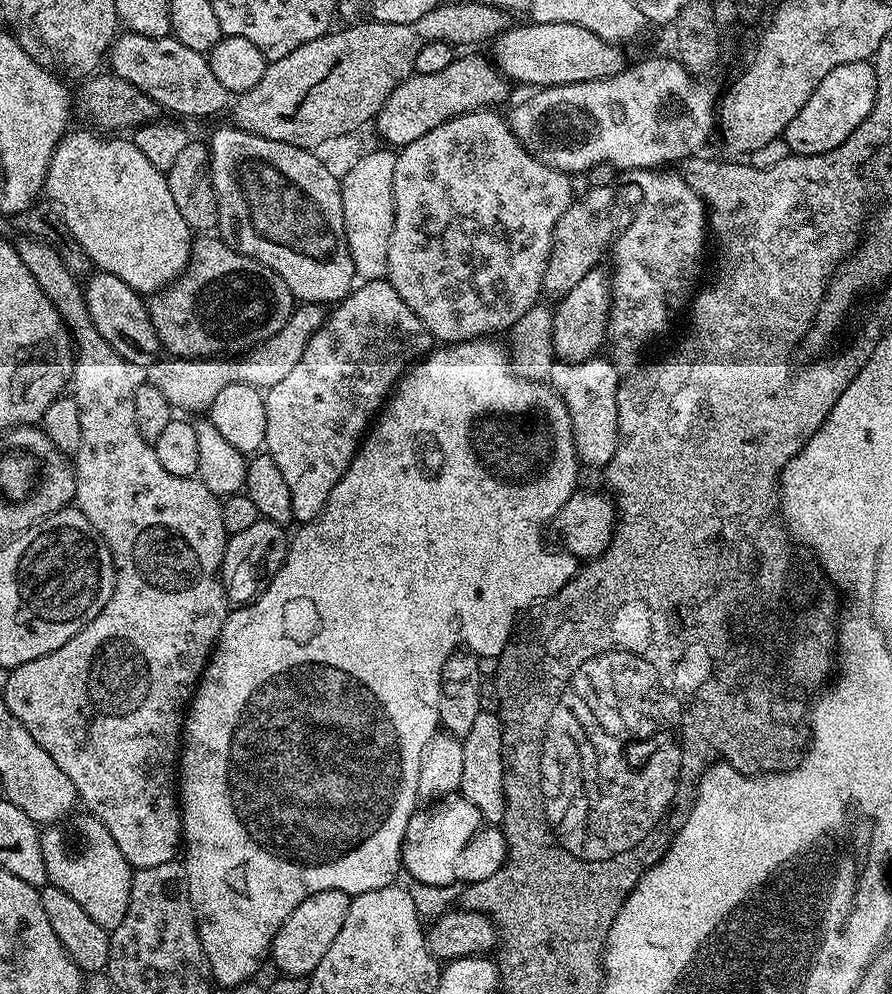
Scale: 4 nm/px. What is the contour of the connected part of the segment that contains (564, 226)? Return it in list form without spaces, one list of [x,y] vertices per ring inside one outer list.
[[[592,186],[589,189],[585,196],[577,195],[573,199],[572,203],[568,205],[568,209],[562,214],[562,218],[558,218],[558,226],[554,226],[552,249],[546,266],[546,274],[544,275],[544,292],[547,295],[552,295],[553,298],[559,298],[564,293],[574,290],[574,286],[578,286],[578,282],[582,282],[582,278],[586,278],[588,271],[601,263],[600,259],[603,256],[605,259],[606,253],[614,240],[611,187]]]

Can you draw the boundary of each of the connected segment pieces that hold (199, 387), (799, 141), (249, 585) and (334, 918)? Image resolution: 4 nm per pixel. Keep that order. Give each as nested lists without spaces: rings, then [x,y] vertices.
[[[301,303],[297,305],[291,314],[291,318],[287,320],[286,324],[282,326],[280,330],[270,338],[263,341],[263,343],[257,345],[250,351],[243,353],[240,356],[230,357],[173,357],[166,356],[157,360],[153,364],[149,364],[145,369],[144,375],[147,383],[154,385],[156,388],[164,389],[167,395],[167,400],[171,402],[175,409],[186,410],[188,412],[200,412],[196,414],[202,414],[209,411],[211,404],[214,402],[214,398],[218,396],[218,393],[226,386],[230,386],[234,383],[244,383],[246,385],[252,385],[257,388],[273,388],[278,382],[282,382],[283,379],[290,374],[291,370],[294,370],[295,363],[302,358],[302,353],[306,348],[306,344],[309,338],[313,336],[318,329],[324,324],[324,317],[326,310],[323,305],[320,304],[305,304]]]
[[[869,61],[834,66],[834,70],[818,82],[818,90],[810,94],[794,122],[786,126],[782,140],[788,143],[787,151],[797,156],[813,156],[834,150],[834,146],[842,146],[842,142],[846,142],[846,138],[850,138],[850,134],[854,134],[856,127],[870,114],[875,101],[876,70]]]
[[[261,518],[239,534],[229,535],[220,567],[220,580],[224,583],[225,596],[233,605],[252,603],[272,581],[288,553],[290,536],[284,532],[287,532],[285,525]]]
[[[324,890],[311,895],[294,908],[287,916],[286,922],[279,928],[270,949],[271,960],[274,960],[283,975],[301,978],[311,975],[334,942],[335,935],[342,930],[350,900],[351,896],[344,891]]]

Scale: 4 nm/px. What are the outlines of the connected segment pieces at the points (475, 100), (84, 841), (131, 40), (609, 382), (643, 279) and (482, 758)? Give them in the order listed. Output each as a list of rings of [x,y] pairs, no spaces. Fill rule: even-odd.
[[[457,55],[450,66],[438,70],[438,74],[416,72],[403,80],[381,106],[374,127],[380,131],[385,145],[403,146],[414,142],[414,138],[422,138],[422,134],[430,134],[434,126],[442,126],[442,122],[450,118],[476,112],[479,108],[500,106],[496,104],[507,98],[508,87],[509,81],[486,56]]]
[[[69,815],[40,833],[48,884],[70,894],[70,898],[74,898],[98,926],[111,930],[126,918],[134,869],[126,862],[122,850],[118,850],[118,842],[114,842],[110,830],[106,830],[97,816],[76,815]]]
[[[125,31],[112,41],[110,64],[111,60],[112,74],[144,91],[165,113],[212,116],[224,108],[226,93],[222,82],[214,78],[208,56],[198,50],[190,50],[190,46],[182,46],[182,42],[178,42],[171,35],[150,38],[137,32]]]
[[[597,354],[589,360],[583,360],[577,364],[567,362],[553,363],[550,373],[551,383],[554,385],[560,397],[566,402],[566,410],[572,419],[572,433],[576,443],[576,455],[581,465],[597,470],[607,468],[610,458],[614,458],[614,450],[618,446],[618,406],[616,405],[616,395],[620,389],[622,372],[619,372],[608,360],[603,360],[603,355]]]
[[[638,168],[631,173],[636,188],[641,192],[640,205],[624,233],[615,237],[610,248],[610,260],[616,269],[610,272],[612,310],[608,314],[610,344],[620,356],[636,356],[651,340],[656,340],[668,328],[672,311],[689,303],[696,279],[704,268],[704,247],[710,244],[710,213],[703,198],[686,183],[683,175],[674,170]]]
[[[480,712],[470,725],[470,734],[462,737],[462,782],[459,795],[478,806],[485,825],[503,825],[506,802],[504,801],[504,727],[495,712]]]

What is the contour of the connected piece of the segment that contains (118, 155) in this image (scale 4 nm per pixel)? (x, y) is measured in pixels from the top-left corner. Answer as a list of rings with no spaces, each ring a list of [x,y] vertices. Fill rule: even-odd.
[[[69,131],[58,142],[44,179],[47,199],[58,202],[70,234],[99,271],[109,272],[141,294],[155,294],[175,280],[192,256],[194,229],[182,218],[170,194],[167,175],[159,172],[131,139],[103,140],[92,132]]]

